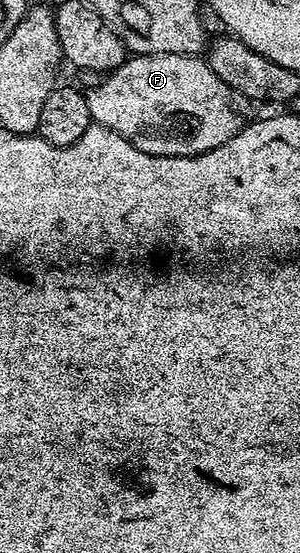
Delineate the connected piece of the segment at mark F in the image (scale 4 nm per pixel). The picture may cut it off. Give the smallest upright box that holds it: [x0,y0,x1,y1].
[85,55,251,150]

